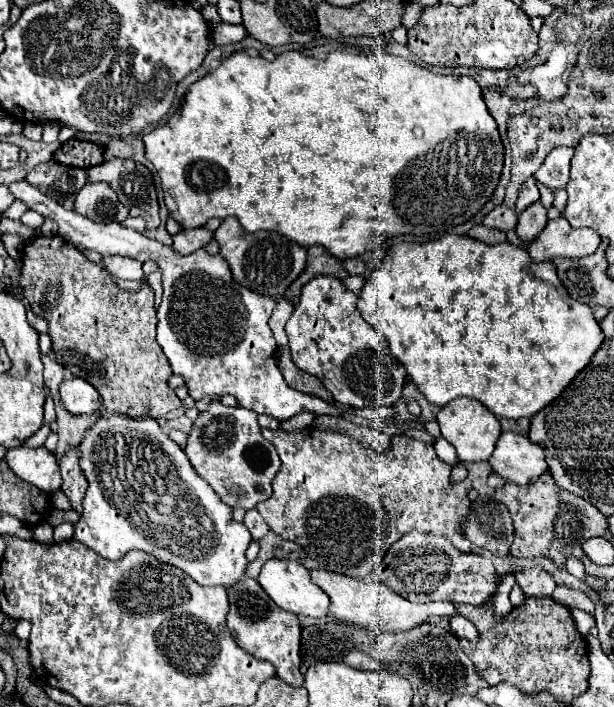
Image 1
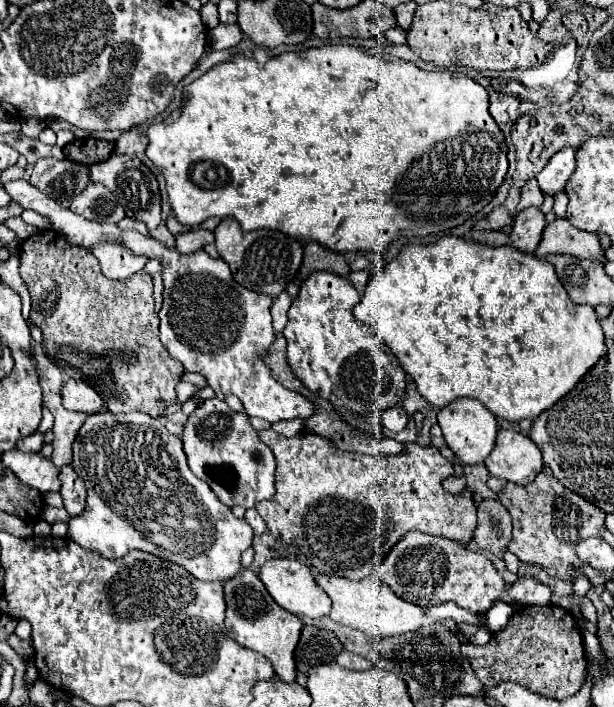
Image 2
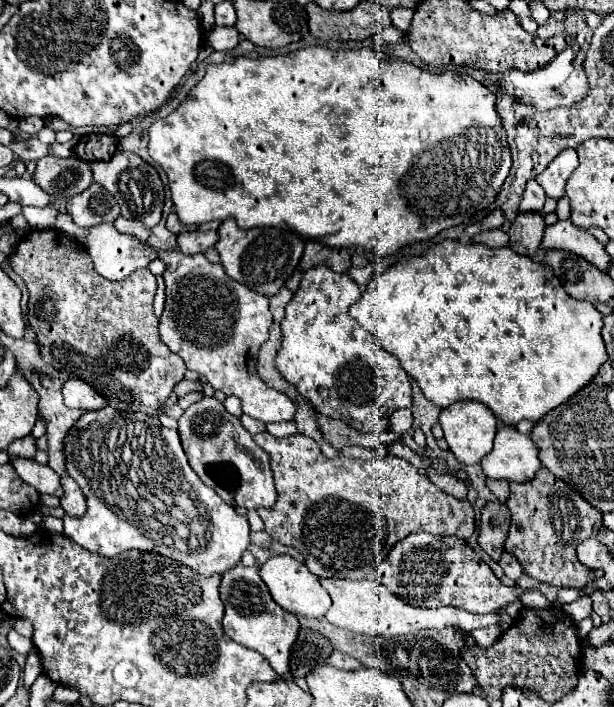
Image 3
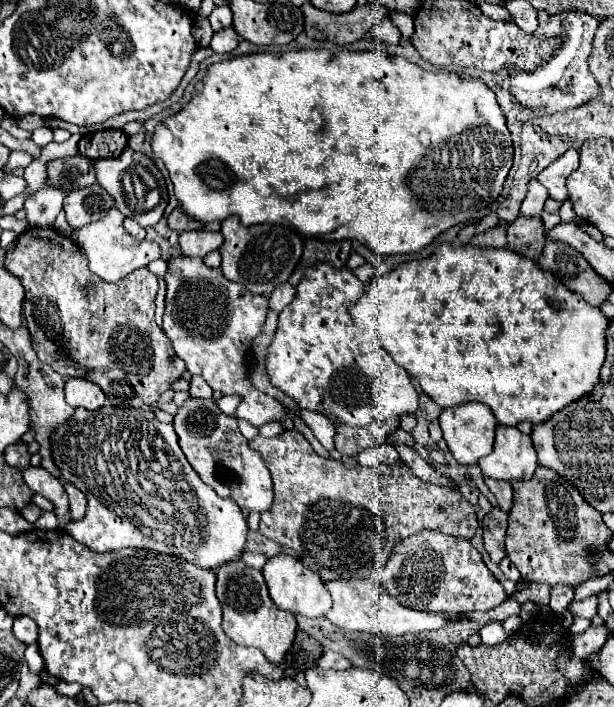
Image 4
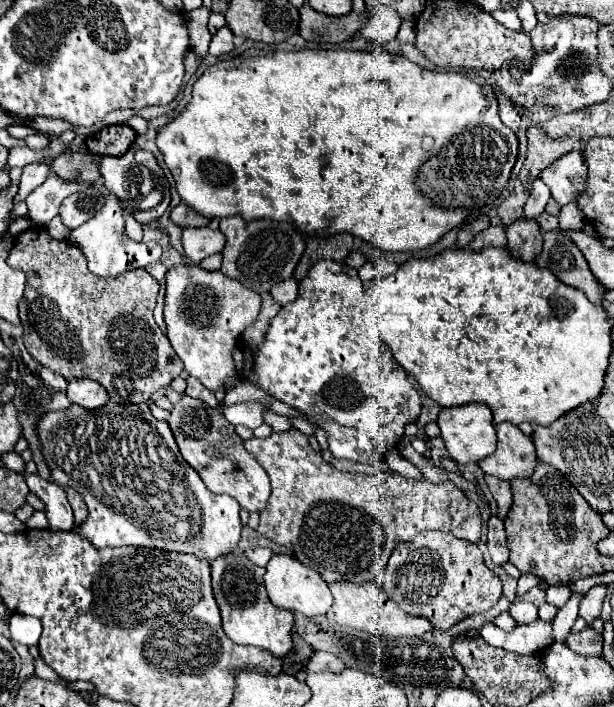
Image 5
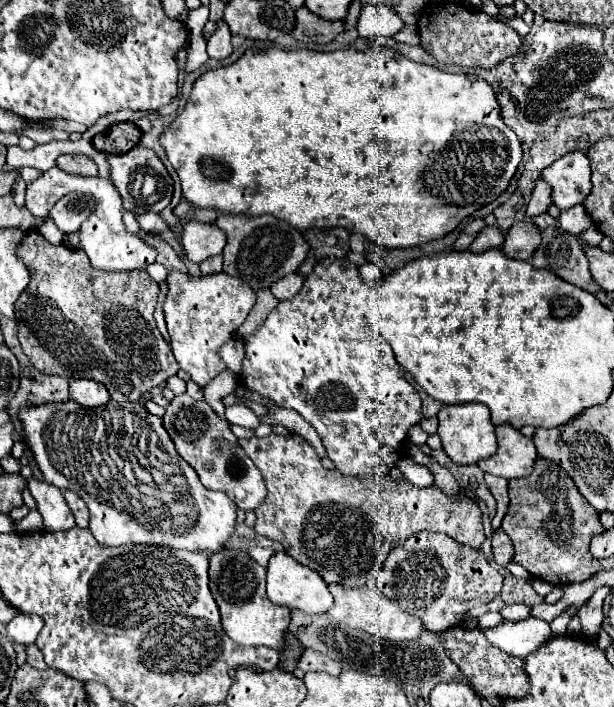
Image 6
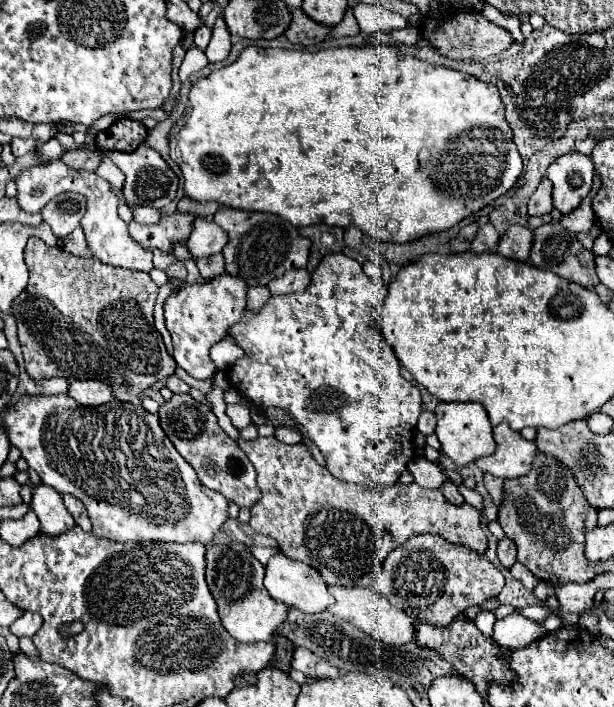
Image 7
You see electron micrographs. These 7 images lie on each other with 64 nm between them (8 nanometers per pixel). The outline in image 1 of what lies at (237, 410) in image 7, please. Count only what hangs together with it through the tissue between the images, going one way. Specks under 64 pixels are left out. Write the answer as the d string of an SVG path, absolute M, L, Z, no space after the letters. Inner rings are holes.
M26 180L12 182L8 188L12 190L16 200L22 200L24 204L28 204L38 214L42 214L46 218L50 216L52 220L56 220L58 226L60 226L58 234L66 242L82 244L88 250L96 250L102 256L128 256L128 258L134 258L134 260L152 260L152 262L158 264L158 268L164 274L162 276L164 298L162 298L162 304L158 308L158 326L156 326L158 328L156 330L158 332L158 344L162 346L164 354L168 356L172 372L186 380L188 394L194 400L202 400L202 398L214 400L218 396L230 394L230 396L234 396L238 400L238 406L254 410L256 414L270 414L270 416L274 416L278 420L288 420L288 418L296 416L302 410L310 410L316 416L320 416L320 414L342 414L342 410L336 404L328 404L328 402L324 402L324 400L320 400L316 396L302 394L302 392L290 388L284 382L284 376L278 370L276 356L274 356L278 346L276 346L276 340L274 340L274 336L272 336L272 332L268 328L268 318L272 316L272 310L276 308L276 300L270 298L270 296L260 296L260 294L236 284L232 280L228 262L220 254L210 256L206 250L198 250L198 252L192 252L188 256L182 256L182 254L174 252L172 248L152 240L152 238L142 236L136 230L124 228L118 222L98 224L98 222L92 222L92 220L88 220L86 216L82 216L78 212L70 212L70 210L62 208L60 204L56 204L52 198L44 196L38 188L32 188Z

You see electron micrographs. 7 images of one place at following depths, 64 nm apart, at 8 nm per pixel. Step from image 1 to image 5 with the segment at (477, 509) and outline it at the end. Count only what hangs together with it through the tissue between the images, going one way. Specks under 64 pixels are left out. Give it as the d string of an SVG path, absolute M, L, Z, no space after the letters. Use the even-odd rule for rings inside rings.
M496 514L490 516L488 520L488 550L492 556L492 562L496 566L502 566L508 560L508 548L506 548L506 530L504 530L504 520L498 518Z

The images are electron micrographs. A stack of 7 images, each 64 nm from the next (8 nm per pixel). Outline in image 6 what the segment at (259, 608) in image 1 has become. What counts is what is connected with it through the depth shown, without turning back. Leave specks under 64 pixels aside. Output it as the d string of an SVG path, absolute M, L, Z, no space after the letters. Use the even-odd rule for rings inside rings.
M224 548L224 552L210 556L210 590L220 608L224 632L242 646L268 646L282 650L286 646L284 634L290 626L290 610L276 606L266 596L266 568L256 564L246 552Z

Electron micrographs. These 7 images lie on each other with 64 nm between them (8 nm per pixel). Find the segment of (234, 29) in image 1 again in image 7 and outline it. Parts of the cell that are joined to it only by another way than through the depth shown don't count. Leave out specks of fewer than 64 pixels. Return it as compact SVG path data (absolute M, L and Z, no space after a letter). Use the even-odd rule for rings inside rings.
M222 16L216 20L214 28L212 28L212 40L206 48L206 56L210 62L220 62L220 60L226 60L228 54L230 54L230 32L222 20Z

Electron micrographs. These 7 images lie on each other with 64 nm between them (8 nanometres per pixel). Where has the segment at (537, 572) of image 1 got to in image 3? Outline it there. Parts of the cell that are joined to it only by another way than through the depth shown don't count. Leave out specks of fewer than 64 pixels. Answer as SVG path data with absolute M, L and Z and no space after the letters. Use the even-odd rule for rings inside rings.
M414 532L392 548L384 564L380 564L372 576L378 582L386 584L386 588L390 588L390 592L400 596L406 604L420 608L456 606L474 614L490 614L496 608L508 606L516 600L520 600L526 608L552 606L548 598L536 588L518 592L516 586L504 586L478 552L474 552L464 540L458 540L454 536L432 536L424 532Z

